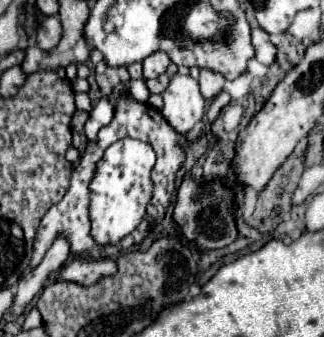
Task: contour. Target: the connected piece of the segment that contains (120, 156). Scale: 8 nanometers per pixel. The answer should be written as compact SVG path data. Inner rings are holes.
M123 138L111 144L97 162L95 176L89 182L89 220L91 236L99 246L119 244L145 218L147 204L153 198L151 170L155 160L157 156L149 144Z

